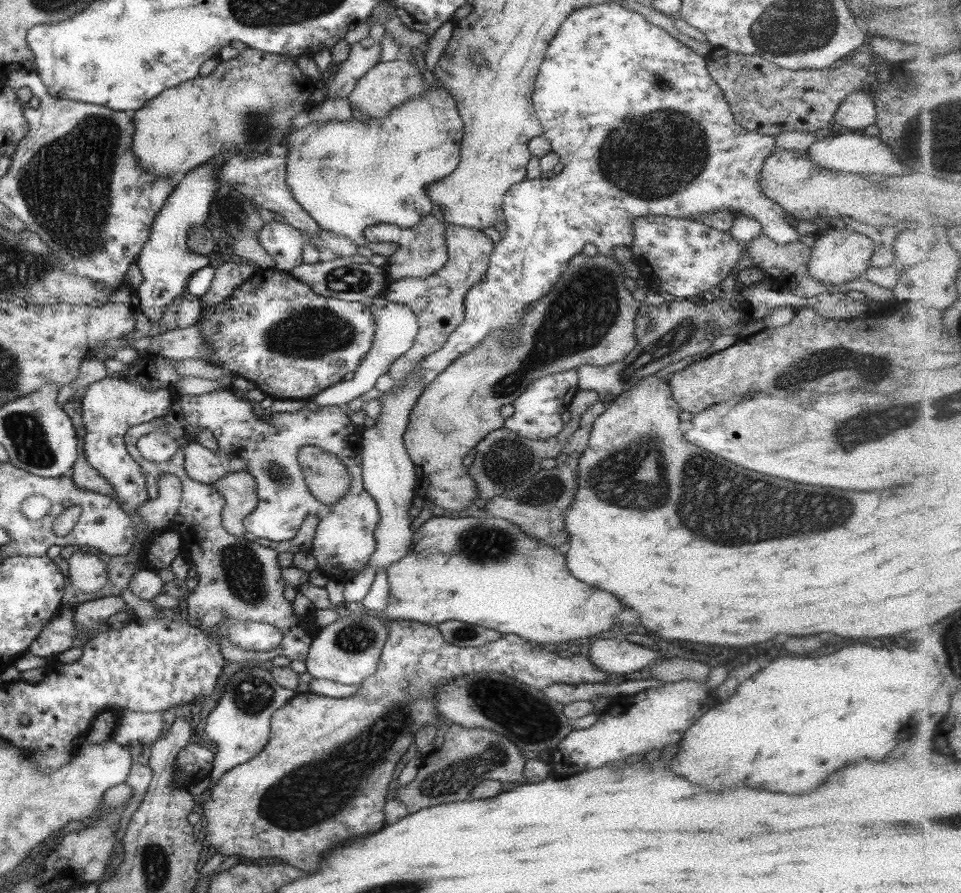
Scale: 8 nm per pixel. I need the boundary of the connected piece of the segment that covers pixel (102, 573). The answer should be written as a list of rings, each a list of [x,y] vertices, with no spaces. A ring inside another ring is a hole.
[[[82,552],[70,556],[68,576],[72,586],[83,594],[99,590],[107,581],[105,564],[97,556]]]

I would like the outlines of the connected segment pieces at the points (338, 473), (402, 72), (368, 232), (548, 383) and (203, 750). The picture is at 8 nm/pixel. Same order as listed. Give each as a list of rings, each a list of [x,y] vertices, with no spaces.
[[[303,446],[297,450],[297,464],[307,490],[323,505],[335,503],[351,487],[347,466],[327,450]]]
[[[398,57],[392,61],[379,61],[373,68],[370,68],[354,85],[347,100],[351,109],[357,109],[367,117],[383,117],[391,109],[403,104],[403,101],[421,95],[427,87],[429,85],[423,80],[417,66],[407,62],[404,57]]]
[[[429,214],[419,219],[419,223],[411,228],[399,228],[394,224],[383,223],[366,227],[364,237],[369,242],[392,242],[396,245],[395,252],[392,252],[385,264],[381,266],[387,274],[388,282],[399,278],[421,281],[425,276],[437,272],[447,261],[447,246],[445,246],[443,233],[445,233],[445,222],[442,218],[437,219]]]
[[[575,369],[531,381],[527,385],[527,389],[511,404],[515,411],[504,419],[503,428],[528,439],[532,443],[541,443],[542,440],[559,434],[564,427],[561,414],[568,411],[568,405],[578,391],[577,381]]]
[[[187,743],[177,753],[171,785],[188,790],[209,776],[214,752],[199,744]]]

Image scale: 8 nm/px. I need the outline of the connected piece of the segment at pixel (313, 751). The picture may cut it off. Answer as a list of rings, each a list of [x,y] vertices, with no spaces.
[[[415,620],[388,622],[388,635],[377,661],[377,671],[363,679],[353,695],[331,698],[309,691],[296,694],[271,713],[268,741],[261,752],[223,773],[215,785],[205,790],[209,795],[200,797],[205,840],[215,849],[215,854],[239,858],[239,863],[279,858],[302,872],[313,873],[323,853],[339,847],[339,840],[349,842],[351,838],[373,834],[384,826],[385,790],[395,764],[407,751],[415,733],[421,731],[423,725],[433,725],[441,716],[437,712],[435,689],[462,674],[489,671],[503,672],[509,678],[515,676],[517,682],[537,690],[557,682],[570,685],[583,682],[581,676],[567,676],[569,660],[559,658],[547,648],[547,652],[543,652],[539,646],[545,645],[515,635],[502,635],[499,640],[480,647],[461,648],[447,644],[436,625]]]

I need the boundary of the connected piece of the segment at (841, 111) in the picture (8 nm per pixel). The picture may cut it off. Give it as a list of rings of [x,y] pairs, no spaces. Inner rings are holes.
[[[857,90],[849,93],[841,104],[836,106],[833,120],[843,126],[851,128],[851,132],[862,130],[875,122],[876,110],[870,94]]]

